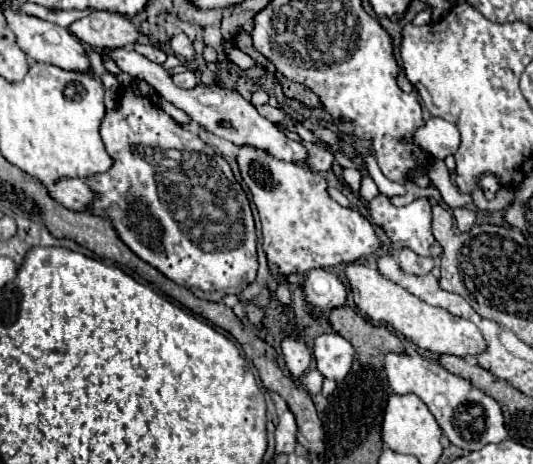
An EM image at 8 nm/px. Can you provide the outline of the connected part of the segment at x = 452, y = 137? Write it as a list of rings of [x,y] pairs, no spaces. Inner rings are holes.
[[[432,117],[422,129],[418,129],[418,133],[414,133],[414,143],[422,145],[422,149],[426,149],[426,153],[430,153],[434,159],[446,159],[458,151],[460,133],[456,125]]]

